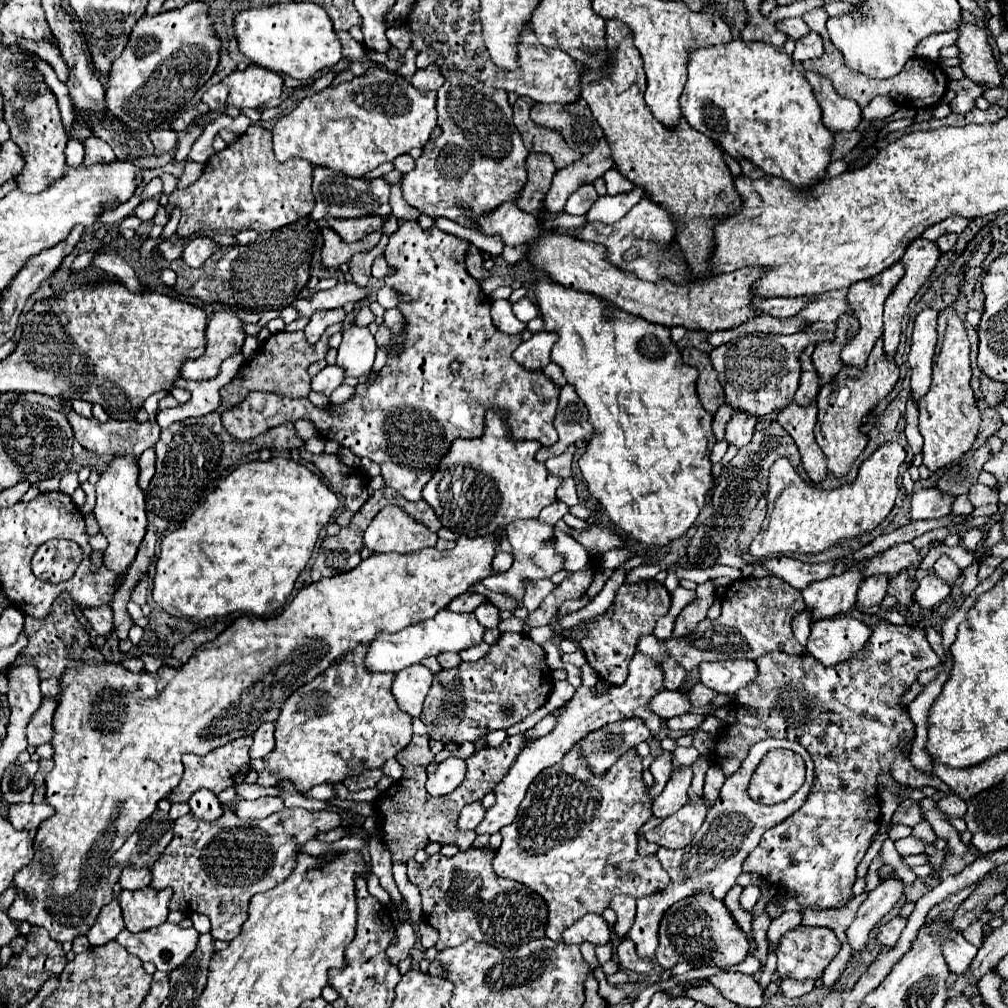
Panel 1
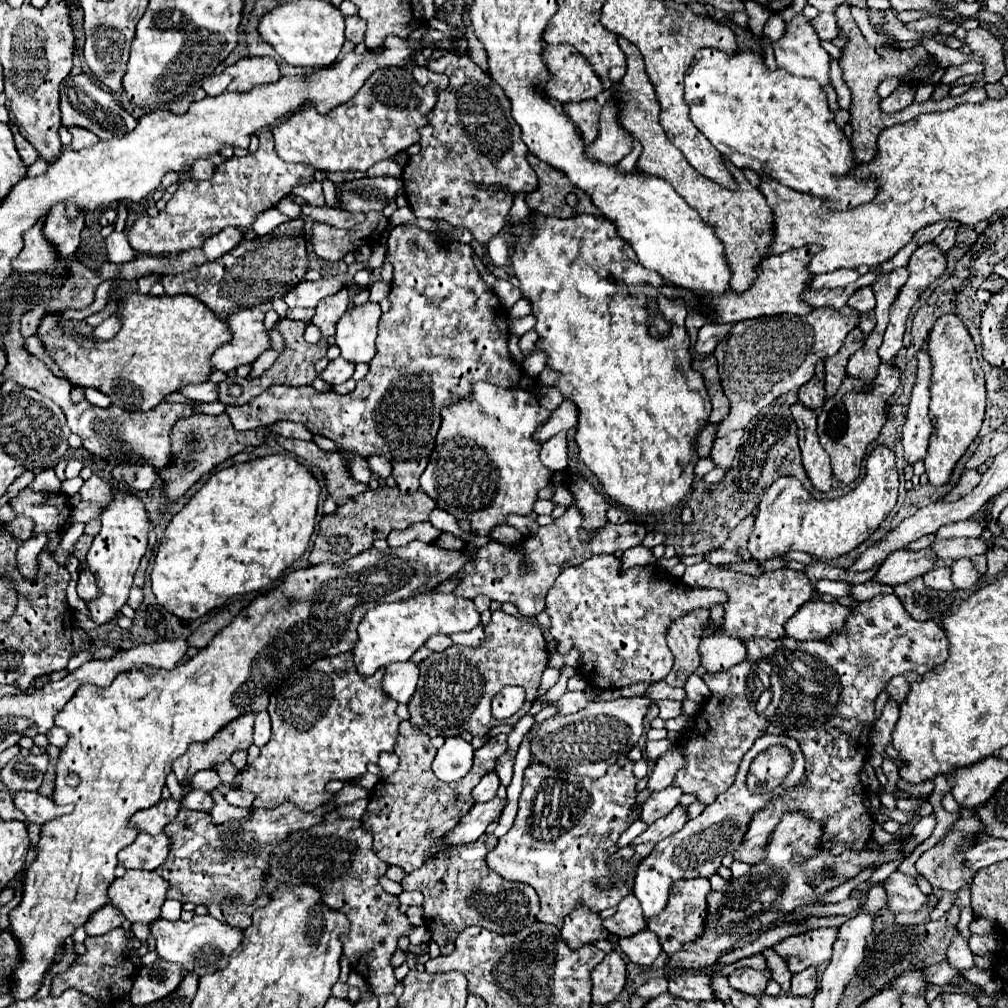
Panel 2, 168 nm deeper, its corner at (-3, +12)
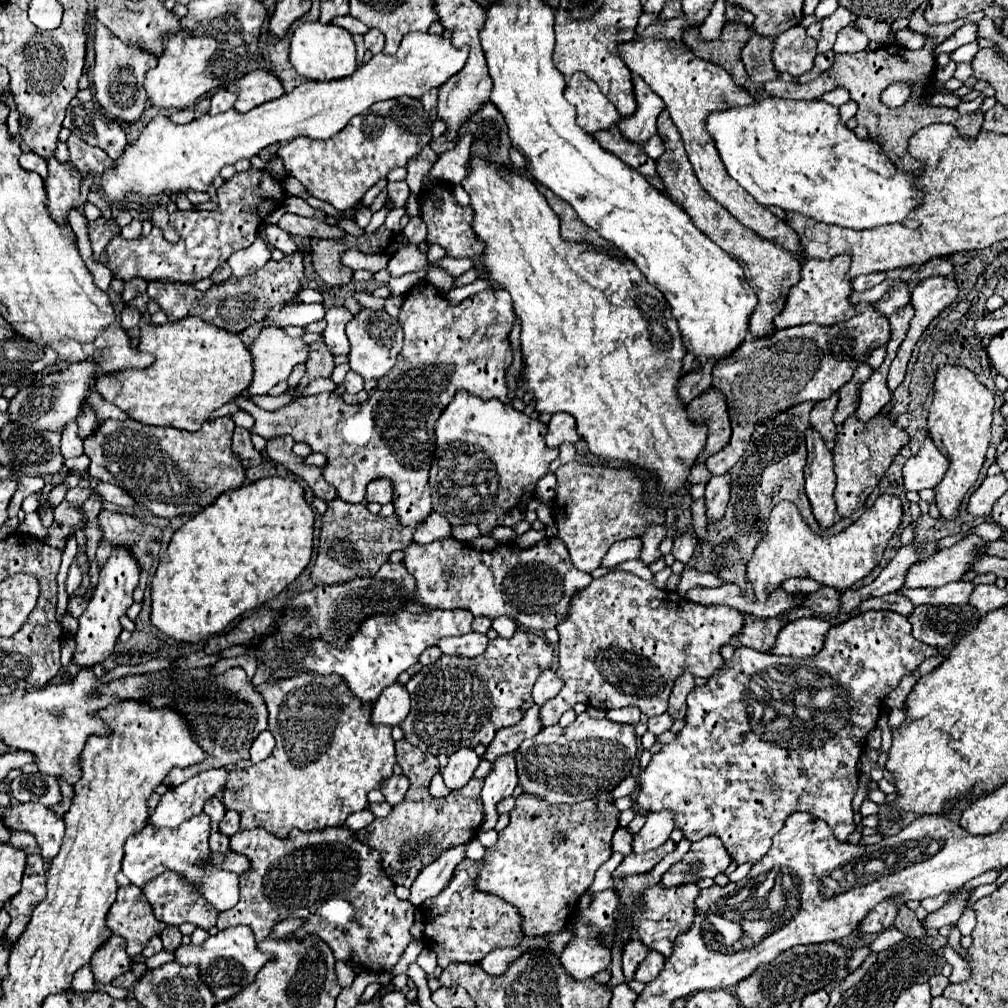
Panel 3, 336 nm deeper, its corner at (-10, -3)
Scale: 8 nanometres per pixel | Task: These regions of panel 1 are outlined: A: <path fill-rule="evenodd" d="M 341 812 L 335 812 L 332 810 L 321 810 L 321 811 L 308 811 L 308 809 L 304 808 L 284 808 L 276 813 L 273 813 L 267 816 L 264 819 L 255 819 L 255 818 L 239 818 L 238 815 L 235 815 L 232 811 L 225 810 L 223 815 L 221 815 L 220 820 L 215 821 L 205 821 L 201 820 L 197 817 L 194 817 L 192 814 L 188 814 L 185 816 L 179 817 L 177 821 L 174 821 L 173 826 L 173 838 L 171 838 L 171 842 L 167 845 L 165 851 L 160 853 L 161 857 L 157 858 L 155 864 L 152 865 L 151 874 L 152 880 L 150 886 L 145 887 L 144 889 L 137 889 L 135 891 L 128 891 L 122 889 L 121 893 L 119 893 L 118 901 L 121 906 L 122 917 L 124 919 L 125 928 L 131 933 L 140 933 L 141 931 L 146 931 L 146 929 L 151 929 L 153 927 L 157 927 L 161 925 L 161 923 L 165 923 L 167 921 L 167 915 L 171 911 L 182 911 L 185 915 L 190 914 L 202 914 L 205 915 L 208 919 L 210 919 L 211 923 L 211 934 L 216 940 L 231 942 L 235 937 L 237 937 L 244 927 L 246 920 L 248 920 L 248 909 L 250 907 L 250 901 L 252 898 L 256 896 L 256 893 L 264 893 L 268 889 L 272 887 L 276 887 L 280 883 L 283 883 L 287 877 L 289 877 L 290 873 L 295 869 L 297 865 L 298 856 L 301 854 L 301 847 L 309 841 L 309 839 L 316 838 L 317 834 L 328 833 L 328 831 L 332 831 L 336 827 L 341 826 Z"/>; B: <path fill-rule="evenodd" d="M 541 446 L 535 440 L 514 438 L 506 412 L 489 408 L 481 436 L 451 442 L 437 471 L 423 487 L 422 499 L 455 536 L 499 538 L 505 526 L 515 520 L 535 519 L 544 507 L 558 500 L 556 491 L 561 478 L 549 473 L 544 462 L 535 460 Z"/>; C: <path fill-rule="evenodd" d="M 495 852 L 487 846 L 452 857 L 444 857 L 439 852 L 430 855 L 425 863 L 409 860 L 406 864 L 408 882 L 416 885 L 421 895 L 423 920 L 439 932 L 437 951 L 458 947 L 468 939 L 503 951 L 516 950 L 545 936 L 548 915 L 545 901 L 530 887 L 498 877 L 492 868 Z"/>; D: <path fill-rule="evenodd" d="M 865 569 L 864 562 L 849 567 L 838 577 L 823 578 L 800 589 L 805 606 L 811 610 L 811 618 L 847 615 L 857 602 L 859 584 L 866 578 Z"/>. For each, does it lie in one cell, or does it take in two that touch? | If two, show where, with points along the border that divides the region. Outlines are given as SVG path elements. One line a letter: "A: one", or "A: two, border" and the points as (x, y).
A: two, border (149, 886), (157, 889), (168, 887), (171, 890), (167, 905), (169, 911)
B: one
C: one
D: one

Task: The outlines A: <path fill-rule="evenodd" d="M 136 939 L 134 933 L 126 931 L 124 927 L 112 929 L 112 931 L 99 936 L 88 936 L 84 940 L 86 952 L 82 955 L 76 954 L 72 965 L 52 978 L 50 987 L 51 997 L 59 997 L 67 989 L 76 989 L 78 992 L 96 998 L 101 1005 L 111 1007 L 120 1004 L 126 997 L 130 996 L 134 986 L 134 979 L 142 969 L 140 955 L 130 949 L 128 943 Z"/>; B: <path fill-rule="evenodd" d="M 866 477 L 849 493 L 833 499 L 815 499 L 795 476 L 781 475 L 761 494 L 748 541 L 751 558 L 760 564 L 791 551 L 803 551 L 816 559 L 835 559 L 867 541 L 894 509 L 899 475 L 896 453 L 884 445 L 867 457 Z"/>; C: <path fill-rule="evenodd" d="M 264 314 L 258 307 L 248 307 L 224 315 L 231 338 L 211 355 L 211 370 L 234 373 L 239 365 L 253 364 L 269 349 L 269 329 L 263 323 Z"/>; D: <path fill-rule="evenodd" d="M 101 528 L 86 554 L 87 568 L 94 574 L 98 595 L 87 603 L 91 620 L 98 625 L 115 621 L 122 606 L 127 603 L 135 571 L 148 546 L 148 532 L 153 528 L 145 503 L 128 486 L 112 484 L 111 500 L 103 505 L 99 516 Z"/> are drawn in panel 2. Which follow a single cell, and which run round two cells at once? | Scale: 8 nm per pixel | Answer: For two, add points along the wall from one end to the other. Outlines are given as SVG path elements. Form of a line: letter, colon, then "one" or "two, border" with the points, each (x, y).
A: one
B: one
C: one
D: one

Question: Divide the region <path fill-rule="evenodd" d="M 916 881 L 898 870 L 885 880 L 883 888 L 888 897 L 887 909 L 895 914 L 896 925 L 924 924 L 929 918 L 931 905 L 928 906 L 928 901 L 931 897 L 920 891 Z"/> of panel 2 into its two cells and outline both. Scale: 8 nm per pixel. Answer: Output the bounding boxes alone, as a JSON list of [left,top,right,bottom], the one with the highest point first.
[[883,870,931,914],[895,909,930,926]]

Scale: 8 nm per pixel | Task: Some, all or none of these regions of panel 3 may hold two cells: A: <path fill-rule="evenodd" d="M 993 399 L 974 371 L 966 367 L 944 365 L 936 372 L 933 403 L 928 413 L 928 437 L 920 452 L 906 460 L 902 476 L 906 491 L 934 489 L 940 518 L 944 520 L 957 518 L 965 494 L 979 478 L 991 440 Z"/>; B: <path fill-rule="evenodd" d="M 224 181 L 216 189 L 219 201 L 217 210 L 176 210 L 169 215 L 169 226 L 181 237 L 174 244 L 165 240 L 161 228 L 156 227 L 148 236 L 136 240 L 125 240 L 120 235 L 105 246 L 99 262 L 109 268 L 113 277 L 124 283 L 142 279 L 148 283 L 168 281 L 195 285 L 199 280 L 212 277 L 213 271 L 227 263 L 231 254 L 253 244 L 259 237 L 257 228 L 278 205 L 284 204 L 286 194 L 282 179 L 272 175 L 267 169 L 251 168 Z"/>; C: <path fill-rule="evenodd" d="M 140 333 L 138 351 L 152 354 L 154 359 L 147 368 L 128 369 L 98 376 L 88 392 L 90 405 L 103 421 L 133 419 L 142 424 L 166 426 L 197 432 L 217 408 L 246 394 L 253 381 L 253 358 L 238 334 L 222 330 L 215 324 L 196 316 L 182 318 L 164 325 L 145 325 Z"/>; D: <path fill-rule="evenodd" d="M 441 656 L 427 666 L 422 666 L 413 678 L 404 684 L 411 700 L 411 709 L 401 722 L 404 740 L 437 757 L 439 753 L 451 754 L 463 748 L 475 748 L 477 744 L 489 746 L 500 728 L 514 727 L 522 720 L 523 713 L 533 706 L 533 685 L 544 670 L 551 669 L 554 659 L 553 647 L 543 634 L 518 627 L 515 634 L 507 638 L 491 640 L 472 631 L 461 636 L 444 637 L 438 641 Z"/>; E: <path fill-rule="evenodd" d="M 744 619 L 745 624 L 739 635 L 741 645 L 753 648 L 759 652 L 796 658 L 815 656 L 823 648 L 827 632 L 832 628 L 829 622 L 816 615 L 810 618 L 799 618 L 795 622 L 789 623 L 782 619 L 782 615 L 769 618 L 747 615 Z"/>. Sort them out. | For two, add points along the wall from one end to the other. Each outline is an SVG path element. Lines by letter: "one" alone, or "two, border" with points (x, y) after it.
A: two, border (928, 437), (948, 461), (944, 475), (933, 488)
B: one
C: two, border (91, 388), (120, 407), (130, 418)
D: two, border (489, 640), (486, 647), (473, 657), (441, 653)
E: two, border (786, 623), (778, 632), (777, 639), (769, 649), (770, 652)

